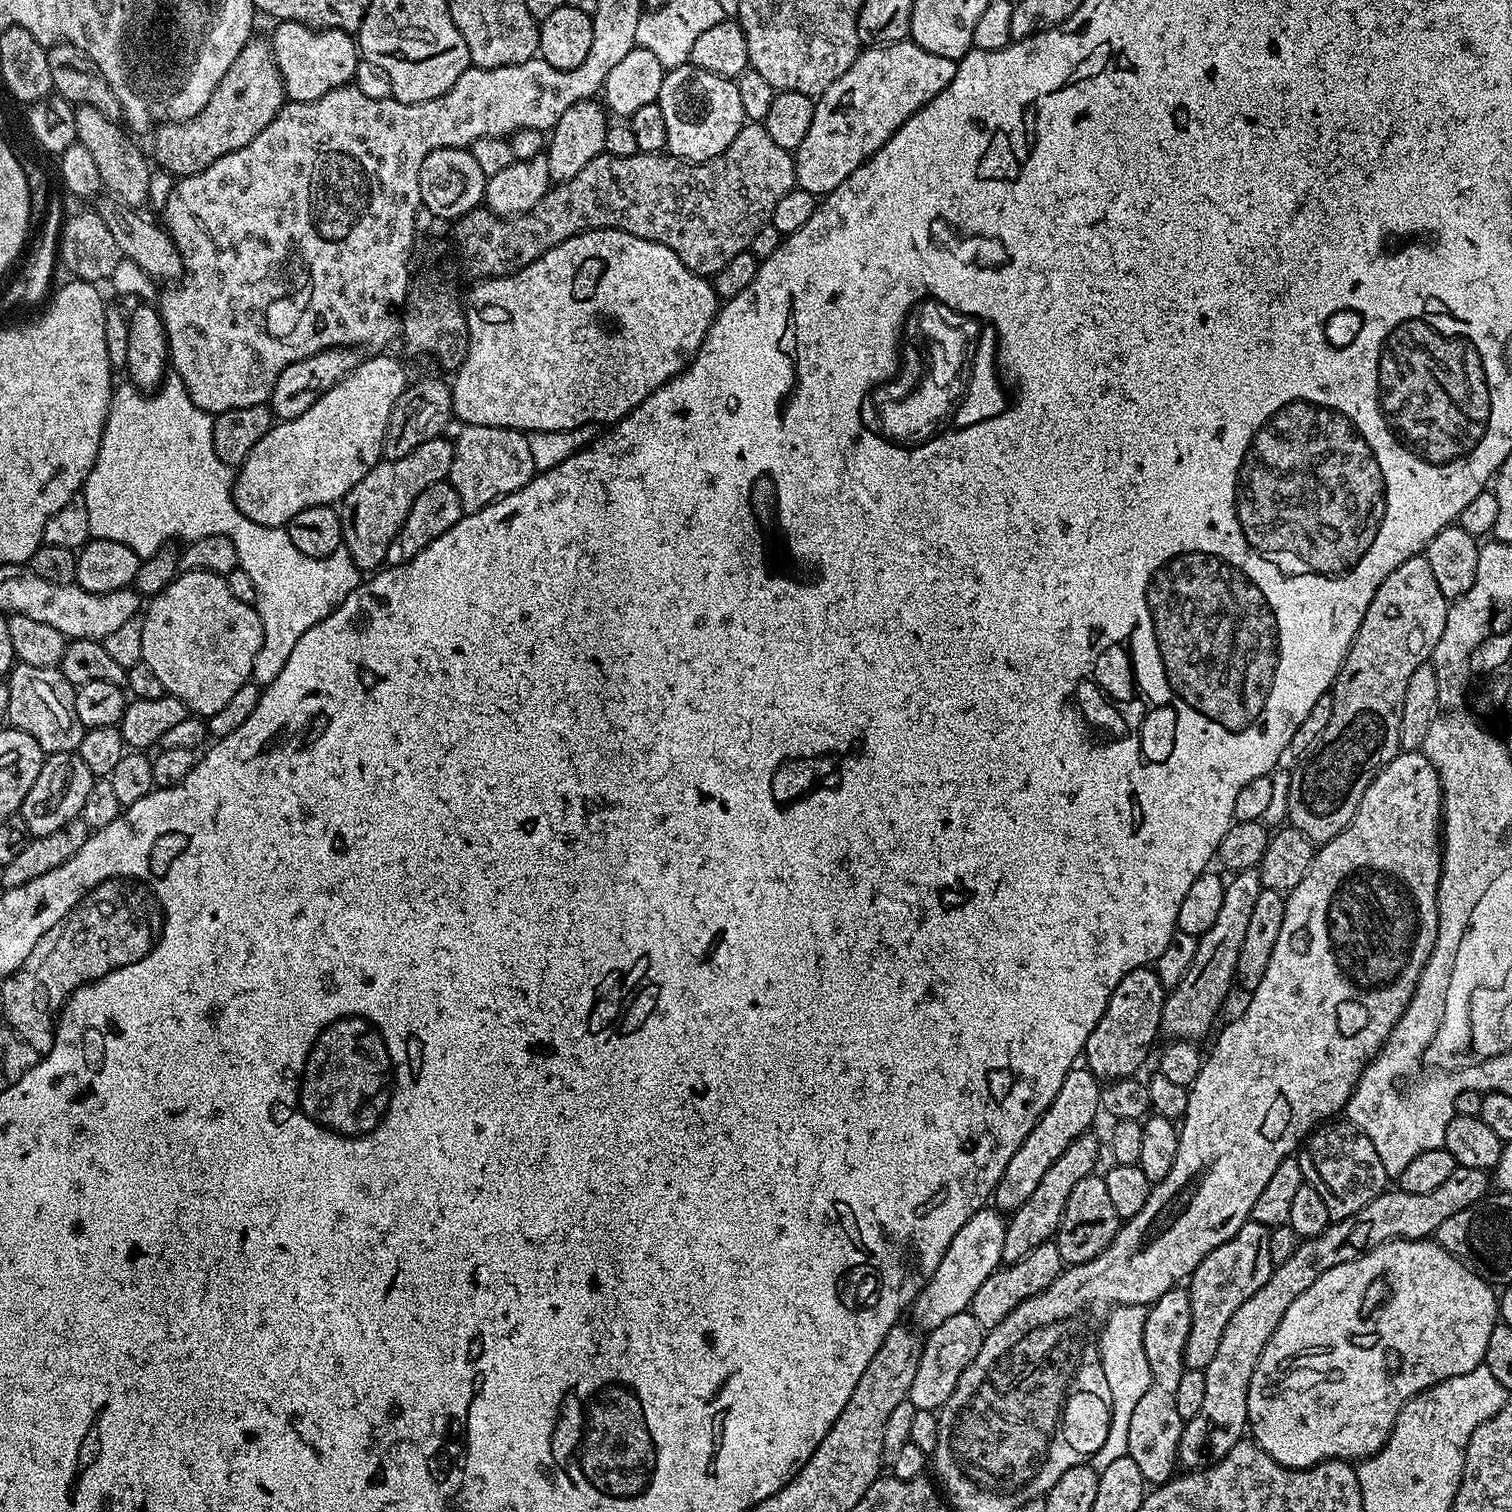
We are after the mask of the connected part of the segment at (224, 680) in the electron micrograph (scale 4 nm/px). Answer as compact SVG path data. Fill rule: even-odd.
M181 571L147 601L142 619L142 662L154 672L165 693L182 701L189 713L201 718L218 714L235 692L252 680L254 658L258 658L264 641L264 623L253 605L234 598L225 577L213 572Z

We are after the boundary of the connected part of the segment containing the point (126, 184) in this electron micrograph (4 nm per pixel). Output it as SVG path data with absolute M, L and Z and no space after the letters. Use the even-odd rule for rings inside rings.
M79 105L76 108L74 126L78 143L90 150L94 162L98 165L98 174L102 178L104 188L117 200L139 209L148 204L148 191L150 190L150 174L154 171L149 157L131 140L124 136L125 129L116 125L117 121L111 116L102 114L94 106ZM124 131L124 132L123 132ZM148 160L149 164L148 165Z

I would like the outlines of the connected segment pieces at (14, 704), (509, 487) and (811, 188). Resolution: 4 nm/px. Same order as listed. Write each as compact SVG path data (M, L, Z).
M17 663L6 677L10 694L7 723L30 734L46 754L76 752L86 731L76 709L77 685L67 681L59 667L43 668Z
M470 424L459 429L460 437L454 440L454 462L450 466L447 481L454 486L458 498L462 502L465 513L477 512L488 504L499 500L501 496L508 496L526 486L536 475L534 454L530 454L528 436L519 432L517 428L495 428L494 426L478 426Z
M911 39L900 40L897 44L865 47L850 70L846 70L846 74L842 74L842 78L838 78L838 82L831 84L816 100L814 122L810 122L809 133L802 138L802 146L798 146L794 153L799 188L823 198L842 186L842 182L846 182L860 164L871 158L918 109L950 86L956 66L957 61L930 54L930 50L922 50L922 46L912 43Z

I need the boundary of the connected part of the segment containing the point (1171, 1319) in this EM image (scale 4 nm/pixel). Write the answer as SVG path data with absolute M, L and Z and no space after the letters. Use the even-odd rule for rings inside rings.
M1177 1286L1162 1294L1148 1308L1148 1321L1144 1327L1144 1349L1146 1362L1150 1362L1152 1381L1134 1406L1134 1415L1130 1418L1128 1435L1128 1455L1134 1458L1142 1478L1152 1486L1159 1486L1172 1479L1178 1472L1180 1459L1180 1439L1185 1420L1175 1407L1178 1381L1186 1370L1184 1347L1190 1334L1190 1298L1188 1289Z

